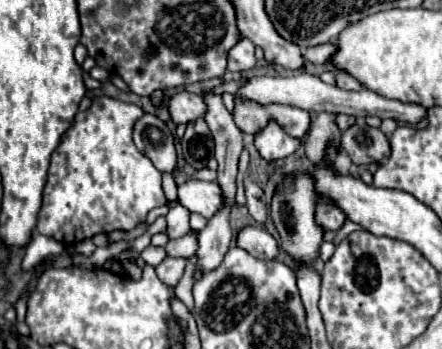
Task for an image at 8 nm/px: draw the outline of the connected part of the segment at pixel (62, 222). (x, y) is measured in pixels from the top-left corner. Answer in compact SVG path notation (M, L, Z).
M94 97L88 111L76 113L72 127L62 135L60 145L52 153L42 207L38 213L38 233L54 237L64 245L76 245L96 233L108 233L112 229L128 231L144 221L150 209L168 203L162 191L162 173L154 165L144 167L144 161L148 157L140 153L132 141L132 125L142 115L144 111L138 105L122 103L110 97Z

